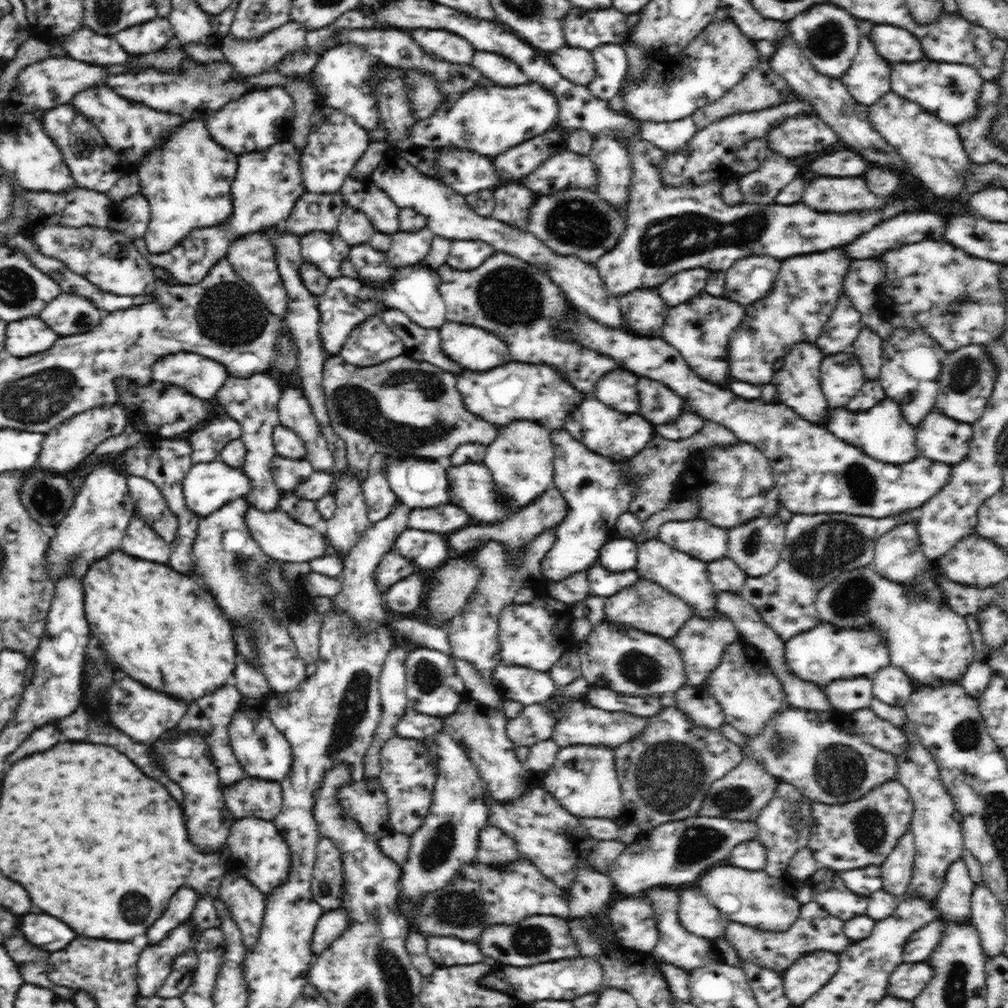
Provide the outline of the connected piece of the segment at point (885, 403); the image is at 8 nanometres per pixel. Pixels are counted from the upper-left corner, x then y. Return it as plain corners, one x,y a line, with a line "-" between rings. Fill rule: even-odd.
888,396
865,412
850,412
846,407
830,406
824,428
838,436
840,440
855,445
860,451
882,463
900,465
910,463
919,457
915,446
915,428
906,422
898,403

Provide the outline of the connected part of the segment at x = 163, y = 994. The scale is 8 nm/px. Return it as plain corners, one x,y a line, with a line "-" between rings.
190,950
190,952
178,956
172,966
172,973
166,978
162,988
155,992
155,995
160,998
181,997
192,984
192,976
196,971
197,962
198,956
195,950

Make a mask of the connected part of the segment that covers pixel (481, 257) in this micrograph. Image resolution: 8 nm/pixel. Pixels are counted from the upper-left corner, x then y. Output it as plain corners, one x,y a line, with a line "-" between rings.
453,240
451,249
446,258
446,264
451,273
454,271
467,271
478,268
488,256
497,250
488,243
477,240

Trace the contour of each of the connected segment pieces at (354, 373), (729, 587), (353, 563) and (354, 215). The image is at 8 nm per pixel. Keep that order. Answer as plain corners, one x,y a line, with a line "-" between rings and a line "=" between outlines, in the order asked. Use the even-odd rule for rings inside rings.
406,354
369,367
348,364
340,355
329,356
323,366
321,381
325,405
332,418
332,429
346,443
348,467
358,482
368,478
368,464
377,453
396,458
415,457
436,461
452,456
458,446
467,443
488,446
499,435
497,426
468,411
462,392
456,388
454,374
428,362
414,360
=
730,558
714,560
707,564
708,580
717,592
736,594
746,582
748,575
=
398,500
392,506
392,512
384,520
380,519
368,526
362,538
343,560
342,588
338,594
333,596
333,600
335,600
335,604
339,604
340,609
351,616
359,628
374,629
377,625
382,625
384,618
386,618
386,610
382,606
382,602
384,602
382,600
382,589
376,584
375,570
376,567
379,567
380,560
394,551
395,542
400,533
408,529
407,522
410,511
410,508
=
345,205
340,216
337,232
350,247
366,244
375,233
370,219
363,212

